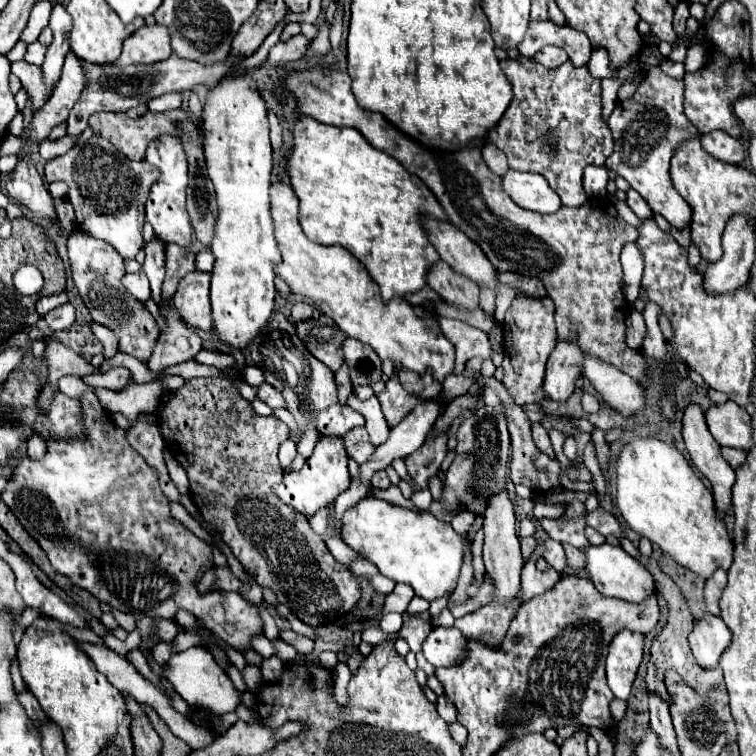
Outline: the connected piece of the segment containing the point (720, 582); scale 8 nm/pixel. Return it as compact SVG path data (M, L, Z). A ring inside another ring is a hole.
M717 570L707 582L705 582L705 606L713 616L719 616L719 596L727 584L727 572Z

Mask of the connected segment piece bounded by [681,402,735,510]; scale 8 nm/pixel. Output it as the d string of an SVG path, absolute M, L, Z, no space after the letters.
M695 402L687 404L685 410L683 410L683 428L681 428L681 434L683 434L683 440L685 440L685 446L687 446L687 452L693 460L693 464L697 466L697 470L711 482L711 488L713 488L713 496L715 496L715 506L717 510L727 510L729 504L731 504L731 486L735 482L735 470L723 460L721 456L721 446L713 440L707 424L705 424L705 416L703 416L703 408Z

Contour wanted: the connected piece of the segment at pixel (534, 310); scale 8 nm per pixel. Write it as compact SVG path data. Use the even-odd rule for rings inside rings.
M517 294L513 304L505 314L505 360L503 360L503 386L507 388L511 400L519 406L527 402L543 402L547 394L543 392L543 378L545 378L545 362L551 350L557 344L555 334L555 306L549 296L533 298L527 294Z

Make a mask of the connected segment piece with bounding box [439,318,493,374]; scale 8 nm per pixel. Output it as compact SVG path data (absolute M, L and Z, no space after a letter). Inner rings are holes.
M439 318L443 334L455 344L457 350L457 360L453 374L461 374L465 370L465 362L473 356L481 356L483 360L489 360L493 356L493 346L483 330L477 330L461 320L449 320L449 318Z

